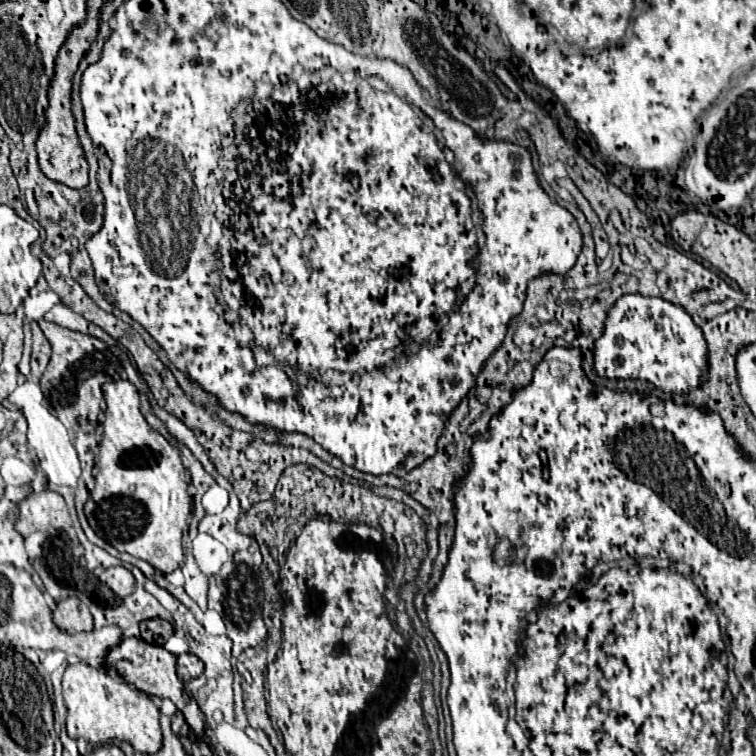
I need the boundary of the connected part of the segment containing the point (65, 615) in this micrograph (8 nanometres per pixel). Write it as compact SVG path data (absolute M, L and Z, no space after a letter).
M66 597L56 603L54 623L68 633L90 631L94 627L88 607L78 597Z

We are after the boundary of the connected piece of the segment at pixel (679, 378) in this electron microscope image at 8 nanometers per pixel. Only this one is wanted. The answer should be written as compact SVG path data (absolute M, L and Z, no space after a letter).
M624 295L610 309L604 333L596 341L594 369L608 379L646 379L670 393L688 393L702 383L706 371L706 341L692 317L658 297Z

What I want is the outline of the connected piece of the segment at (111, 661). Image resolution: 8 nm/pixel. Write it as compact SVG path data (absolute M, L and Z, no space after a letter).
M122 637L122 641L108 651L104 663L106 663L108 671L116 671L126 683L134 685L138 691L144 691L148 695L156 695L160 699L170 699L178 707L178 711L184 713L186 723L190 725L192 733L198 739L204 737L204 733L206 733L206 717L200 711L196 699L190 697L184 683L176 675L176 655L168 653L162 645L152 645L152 643L146 643L146 641L138 639L138 637Z

